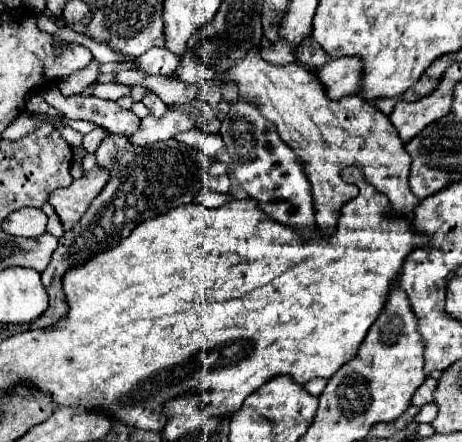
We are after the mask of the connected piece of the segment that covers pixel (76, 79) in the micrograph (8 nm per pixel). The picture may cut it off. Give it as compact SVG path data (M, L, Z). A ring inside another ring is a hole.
M91 60L83 70L71 74L69 78L61 80L59 82L59 90L65 94L65 96L71 96L71 94L81 94L87 86L91 86L97 78L99 78L99 68L101 68L101 62L97 60Z

